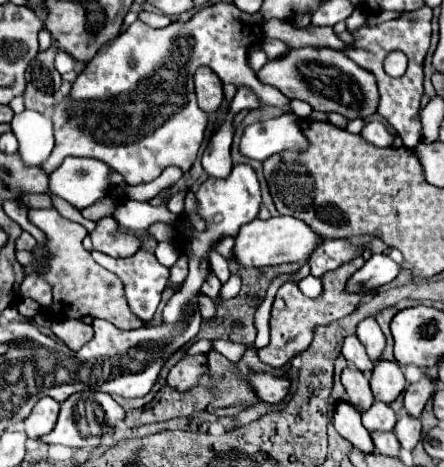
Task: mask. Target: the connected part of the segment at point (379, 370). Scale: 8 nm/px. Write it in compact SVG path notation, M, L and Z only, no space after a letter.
M377 361L369 373L369 383L375 399L383 403L391 403L407 387L401 367L395 361Z

